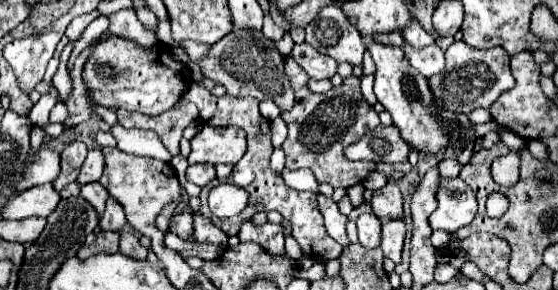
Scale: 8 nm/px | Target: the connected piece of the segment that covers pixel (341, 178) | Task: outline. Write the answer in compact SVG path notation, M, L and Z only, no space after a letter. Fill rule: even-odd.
M291 57L285 59L285 75L289 77L289 83L295 91L293 109L281 113L283 121L289 127L289 137L281 145L287 155L287 169L295 171L309 167L315 173L317 181L331 183L333 187L347 189L357 183L363 183L375 171L375 163L349 161L345 157L345 147L361 139L369 131L369 127L379 127L379 115L361 95L361 79L349 75L339 87L317 95L309 91L307 75L303 73L303 69L297 67L297 63Z

